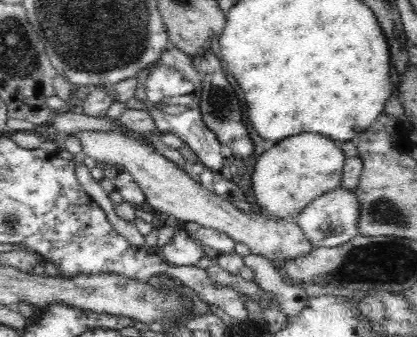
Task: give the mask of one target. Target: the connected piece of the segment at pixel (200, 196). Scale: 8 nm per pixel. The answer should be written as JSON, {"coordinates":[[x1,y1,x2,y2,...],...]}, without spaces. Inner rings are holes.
{"coordinates":[[76,130,72,135,80,139,82,151,86,156,129,172,134,182,137,182,142,189,146,202,155,208,156,212,161,211,174,216,184,223,197,222,200,227,218,230,225,233,232,241,246,244,252,253,265,256,270,260,280,258,280,260,289,261,302,258,315,248,298,223,270,220,259,213,235,207,229,200,224,200,221,196,204,188,169,158,134,138,128,138,117,132,96,132,95,130,94,132]]}

